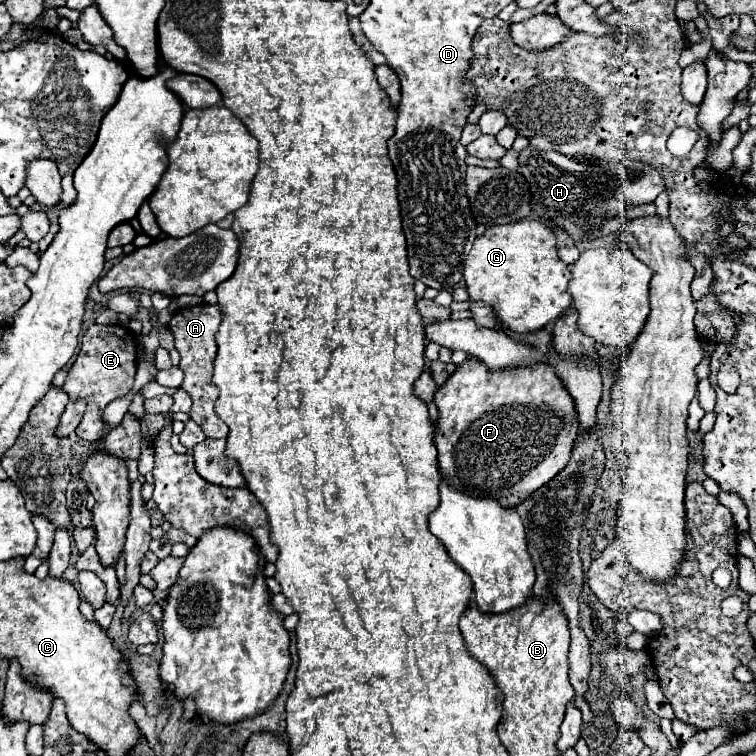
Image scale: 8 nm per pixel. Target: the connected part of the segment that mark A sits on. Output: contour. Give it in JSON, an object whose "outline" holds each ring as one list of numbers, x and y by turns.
{"outline":[[198,304,194,308,182,308,174,314,174,318,170,320,170,330,174,334,176,340,176,350,180,352,180,368,184,370,184,382,182,382,182,390,186,390,192,398,192,412,190,418,202,428,202,432,208,438,226,438,228,436,228,426,216,416,214,412,214,402,218,398,218,390,212,384,212,374,214,374,214,358,216,358,216,332,220,328,222,322,222,314,218,310,218,306,210,306,210,304]]}

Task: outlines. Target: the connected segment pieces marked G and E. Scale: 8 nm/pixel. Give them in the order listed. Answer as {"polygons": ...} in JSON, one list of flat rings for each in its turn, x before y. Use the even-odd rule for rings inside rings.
{"polygons":[[[536,220,492,226,474,240,464,264,464,280,470,300,484,302,494,310,496,322,512,332,528,334,554,324,570,306,570,268,560,262,556,236]],[[92,326,80,342,80,352,76,362,70,368,70,374,64,382,64,390,70,400,86,400,86,414,76,428,76,434,82,440,96,442,110,434,110,426,104,424,104,408,108,402,116,398,124,398,130,394,136,376,136,360,138,360,138,344,136,334,124,326]]]}

